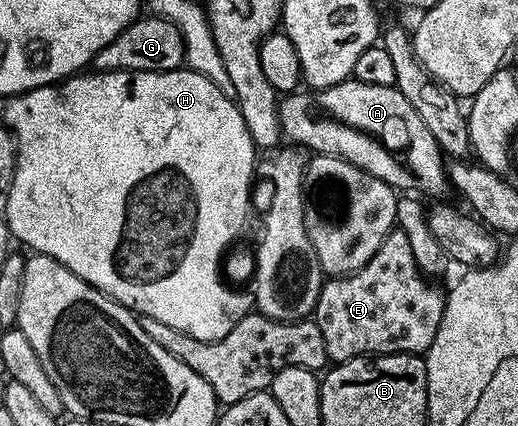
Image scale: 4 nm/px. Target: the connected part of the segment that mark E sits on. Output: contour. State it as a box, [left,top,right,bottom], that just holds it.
[313,230,444,362]

